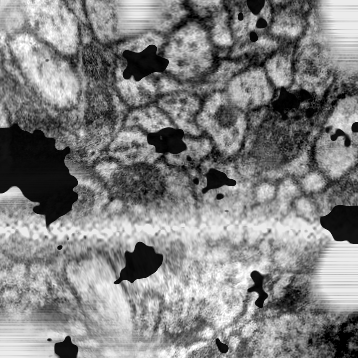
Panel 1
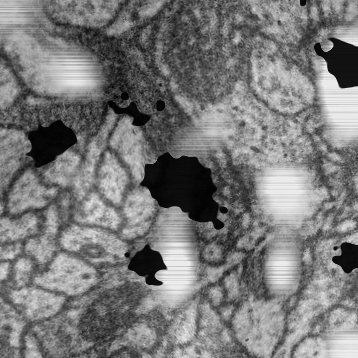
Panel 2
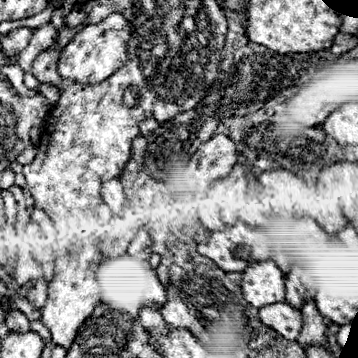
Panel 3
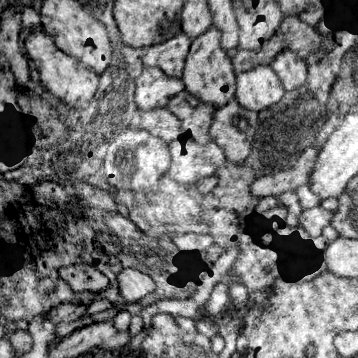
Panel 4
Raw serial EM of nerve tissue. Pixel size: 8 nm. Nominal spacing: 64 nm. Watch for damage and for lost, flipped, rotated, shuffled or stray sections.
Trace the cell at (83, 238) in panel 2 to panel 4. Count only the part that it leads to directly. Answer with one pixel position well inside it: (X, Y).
(233, 128)

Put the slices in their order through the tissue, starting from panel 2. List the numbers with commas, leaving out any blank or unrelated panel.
2, 3, 1, 4

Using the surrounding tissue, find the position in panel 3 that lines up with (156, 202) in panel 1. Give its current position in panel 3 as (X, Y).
(140, 168)

